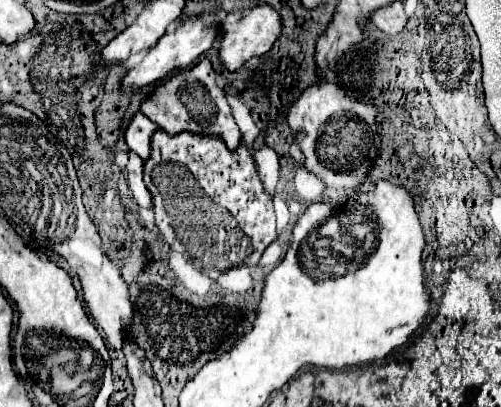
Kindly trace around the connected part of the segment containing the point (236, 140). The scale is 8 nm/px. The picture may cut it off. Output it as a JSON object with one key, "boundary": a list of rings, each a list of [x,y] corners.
{"boundary":[[[207,59],[191,65],[185,71],[179,71],[173,77],[169,77],[167,81],[163,81],[153,91],[153,95],[147,101],[143,101],[141,113],[147,115],[151,121],[155,121],[169,135],[177,135],[183,131],[207,135],[207,137],[213,135],[213,137],[223,139],[231,151],[235,151],[241,145],[241,133],[233,121],[231,107],[225,99],[223,89],[219,89],[215,85],[215,73]]]}

